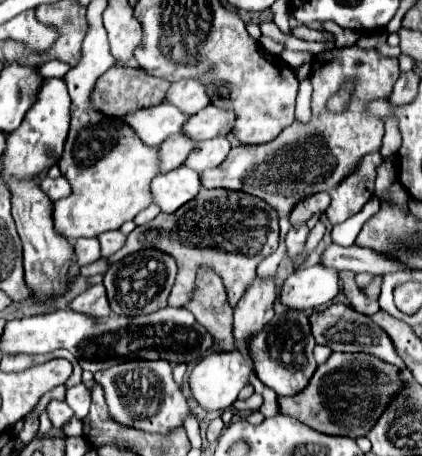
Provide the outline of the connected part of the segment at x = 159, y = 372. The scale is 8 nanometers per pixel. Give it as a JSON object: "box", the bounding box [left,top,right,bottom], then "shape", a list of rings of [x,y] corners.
{"box":[94,362,188,432],"shape":[[[124,362],[94,374],[94,380],[104,388],[106,404],[116,422],[140,428],[144,432],[170,432],[182,426],[188,414],[188,402],[182,390],[172,380],[170,362]]]}

